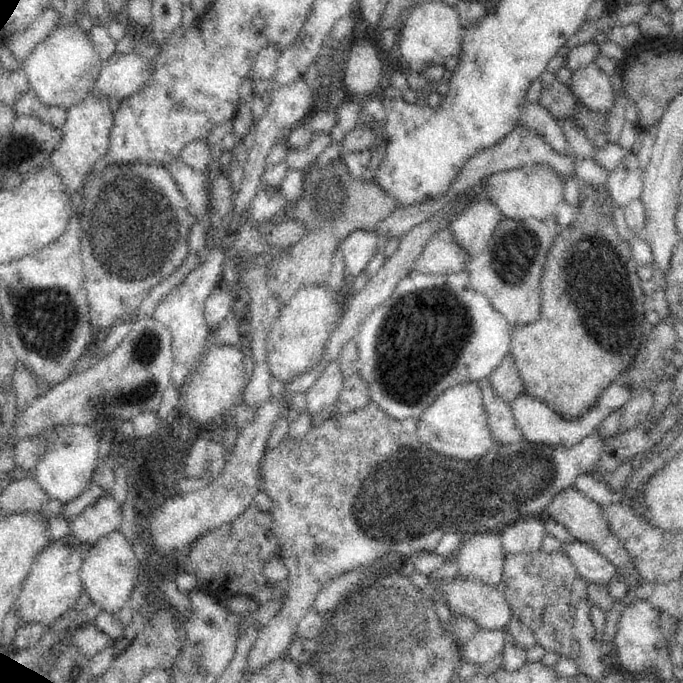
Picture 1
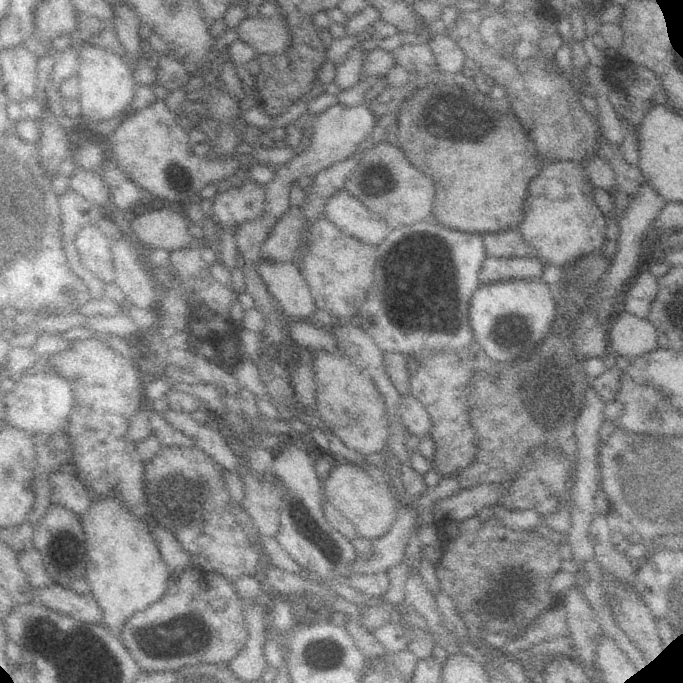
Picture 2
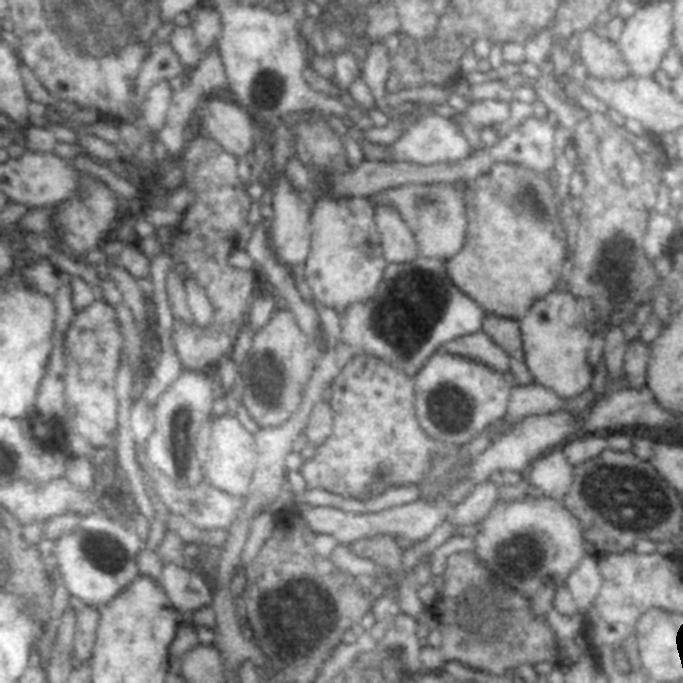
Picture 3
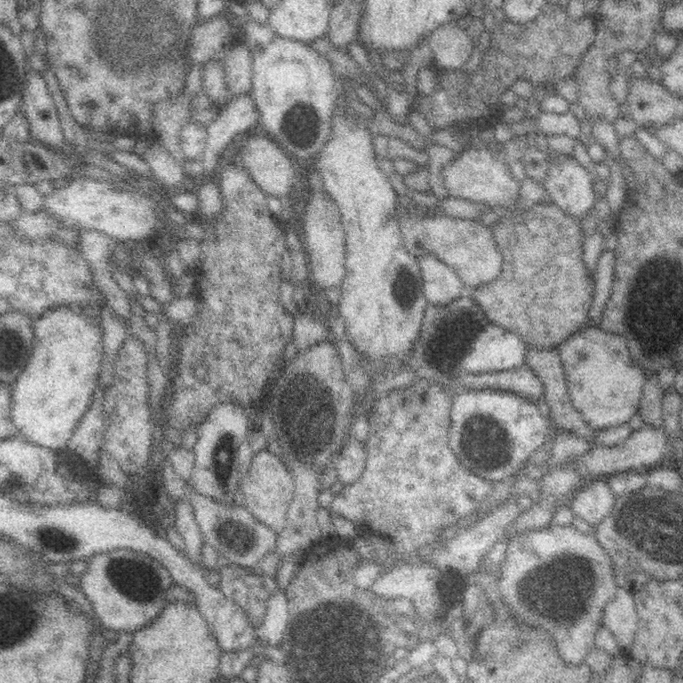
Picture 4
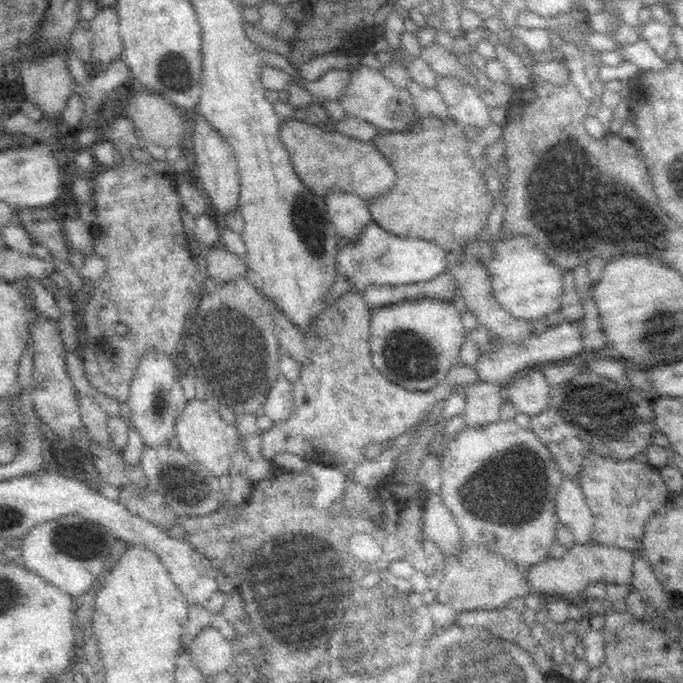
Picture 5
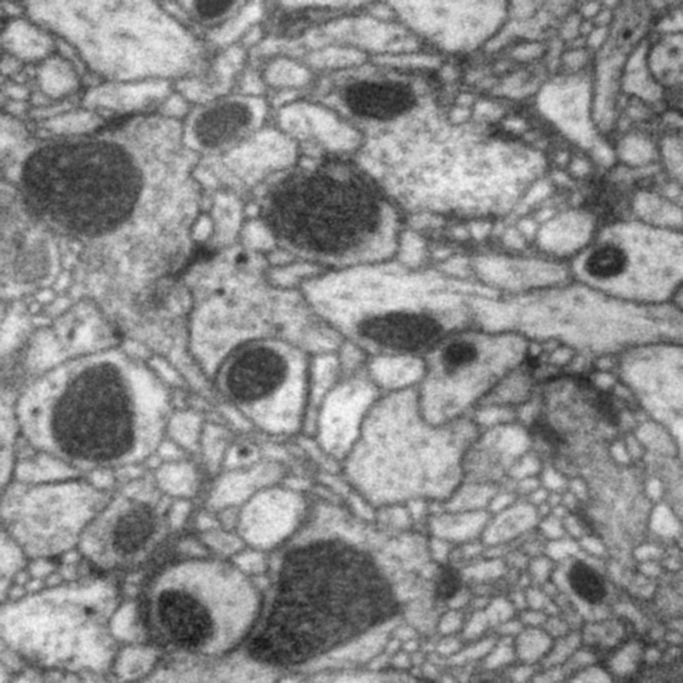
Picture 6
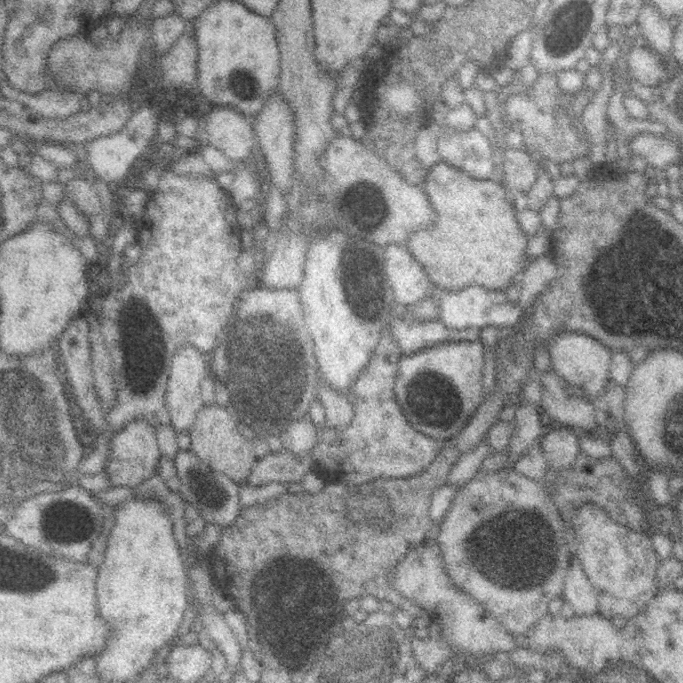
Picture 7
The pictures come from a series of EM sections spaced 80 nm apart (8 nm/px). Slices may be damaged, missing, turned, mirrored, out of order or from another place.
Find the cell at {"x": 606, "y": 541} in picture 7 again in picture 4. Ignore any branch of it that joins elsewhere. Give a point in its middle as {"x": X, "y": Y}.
{"x": 670, "y": 615}

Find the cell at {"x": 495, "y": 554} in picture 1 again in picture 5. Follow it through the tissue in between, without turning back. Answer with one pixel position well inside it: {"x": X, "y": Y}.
{"x": 529, "y": 393}

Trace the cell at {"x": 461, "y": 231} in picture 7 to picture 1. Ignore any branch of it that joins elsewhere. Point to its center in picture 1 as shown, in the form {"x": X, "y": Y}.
{"x": 591, "y": 328}

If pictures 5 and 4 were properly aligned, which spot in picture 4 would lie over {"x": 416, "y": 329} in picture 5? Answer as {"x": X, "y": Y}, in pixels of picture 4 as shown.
{"x": 492, "y": 416}

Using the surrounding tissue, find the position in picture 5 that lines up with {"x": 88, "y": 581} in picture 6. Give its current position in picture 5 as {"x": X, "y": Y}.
{"x": 660, "y": 431}

